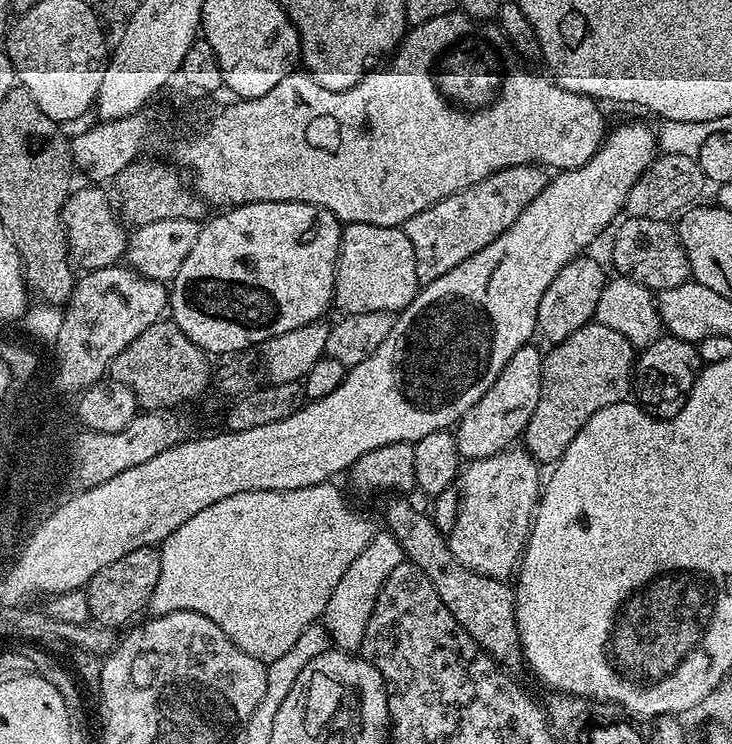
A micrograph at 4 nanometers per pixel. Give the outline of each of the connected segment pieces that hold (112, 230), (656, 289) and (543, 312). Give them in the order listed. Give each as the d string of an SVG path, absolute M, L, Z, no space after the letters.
M100 186L88 187L92 188L77 187L73 190L64 206L63 218L68 237L68 255L79 267L81 264L81 269L84 270L110 268L119 261L116 260L119 256L121 259L127 253L129 233L124 232L125 225L114 207L109 193L107 191L104 193L100 189L103 187Z
M628 216L619 224L620 229L612 240L612 264L619 275L646 286L654 294L689 283L692 274L690 262L680 235L669 221Z
M581 254L566 266L562 266L562 270L558 270L558 274L554 274L554 282L550 282L550 286L546 286L546 294L542 294L542 302L538 302L536 327L539 335L541 337L544 335L548 339L547 343L549 345L561 344L563 340L570 338L570 334L574 334L574 330L593 323L598 298L602 298L602 290L609 279L609 273L604 273L603 266L598 261L591 260L588 254Z

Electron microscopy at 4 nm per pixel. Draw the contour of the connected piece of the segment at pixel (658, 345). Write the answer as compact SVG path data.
M661 335L654 343L647 344L634 360L634 380L638 388L644 391L643 403L656 404L654 412L659 419L673 420L684 409L701 367L700 349L693 341Z

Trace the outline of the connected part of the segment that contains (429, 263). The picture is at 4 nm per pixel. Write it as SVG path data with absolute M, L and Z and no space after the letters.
M520 164L517 168L503 168L461 192L441 196L438 203L411 216L402 227L406 238L410 238L410 246L414 246L421 285L442 278L442 274L454 270L454 266L478 254L478 250L490 246L494 238L514 226L518 214L522 214L538 194L542 194L549 179L549 173L540 166Z

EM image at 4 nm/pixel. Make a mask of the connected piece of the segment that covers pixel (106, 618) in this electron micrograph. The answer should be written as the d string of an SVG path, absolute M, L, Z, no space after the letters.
M152 546L139 548L126 554L126 558L118 558L118 562L110 562L110 566L102 566L102 570L98 570L98 574L94 574L86 586L93 621L104 628L116 628L119 624L127 625L135 621L135 616L151 605L159 573L158 552Z

